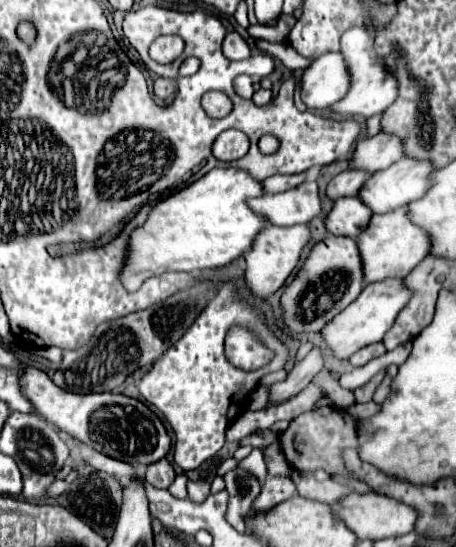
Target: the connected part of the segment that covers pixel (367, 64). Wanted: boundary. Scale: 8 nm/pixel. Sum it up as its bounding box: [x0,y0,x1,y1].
[331,27,399,119]

